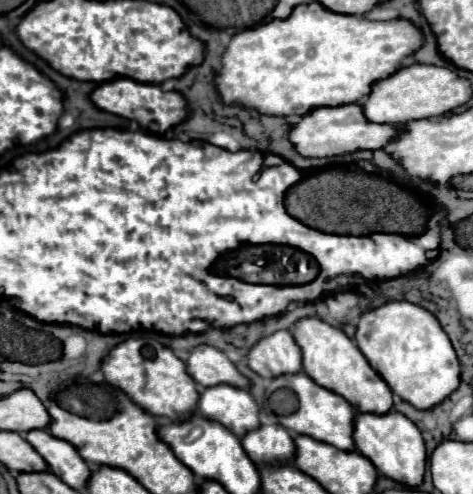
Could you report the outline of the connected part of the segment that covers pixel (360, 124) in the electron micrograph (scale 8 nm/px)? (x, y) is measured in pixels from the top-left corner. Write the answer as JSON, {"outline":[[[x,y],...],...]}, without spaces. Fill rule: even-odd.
{"outline":[[[345,104],[335,108],[317,108],[303,116],[299,124],[293,124],[289,132],[289,140],[295,144],[297,152],[307,158],[325,158],[325,156],[339,156],[349,154],[355,150],[377,150],[391,144],[399,138],[401,128],[393,124],[375,124],[369,122],[363,114],[361,104]]]}

